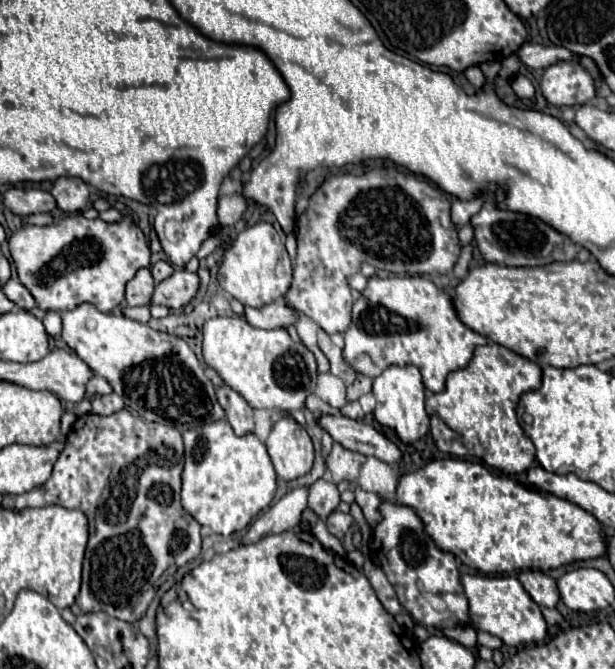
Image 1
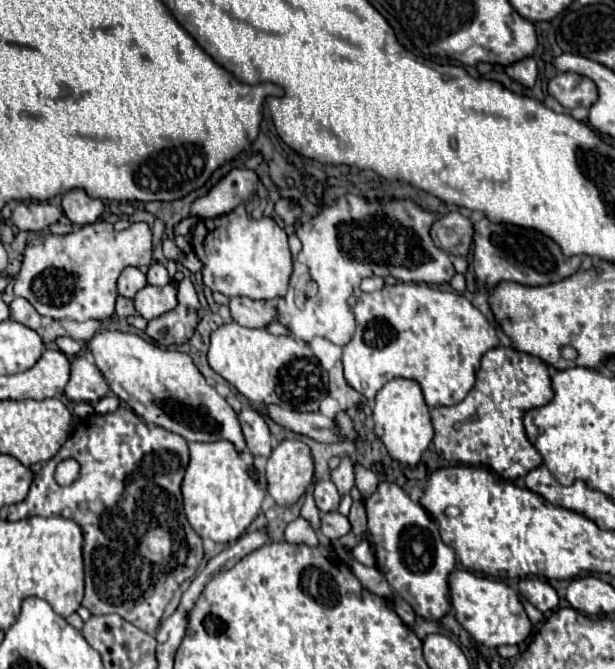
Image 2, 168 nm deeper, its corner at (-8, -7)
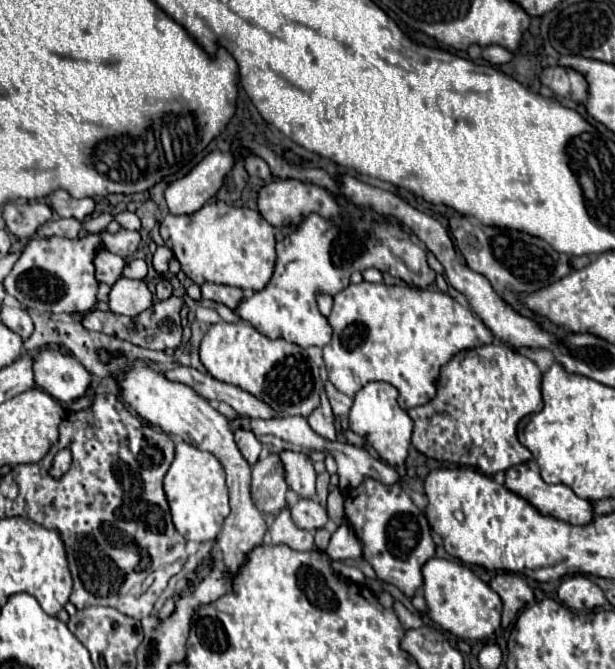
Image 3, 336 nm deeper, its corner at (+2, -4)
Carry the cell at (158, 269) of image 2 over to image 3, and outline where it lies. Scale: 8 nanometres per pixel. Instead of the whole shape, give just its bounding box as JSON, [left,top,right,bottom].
[122,260,148,280]

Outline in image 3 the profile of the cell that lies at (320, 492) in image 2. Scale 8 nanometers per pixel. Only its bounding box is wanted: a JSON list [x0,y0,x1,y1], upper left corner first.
[278,450,316,498]

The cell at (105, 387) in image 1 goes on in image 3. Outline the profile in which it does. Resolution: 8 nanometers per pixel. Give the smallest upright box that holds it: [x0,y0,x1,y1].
[32,348,90,402]

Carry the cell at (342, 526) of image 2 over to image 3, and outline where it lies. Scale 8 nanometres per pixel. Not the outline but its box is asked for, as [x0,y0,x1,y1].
[292,498,328,530]

